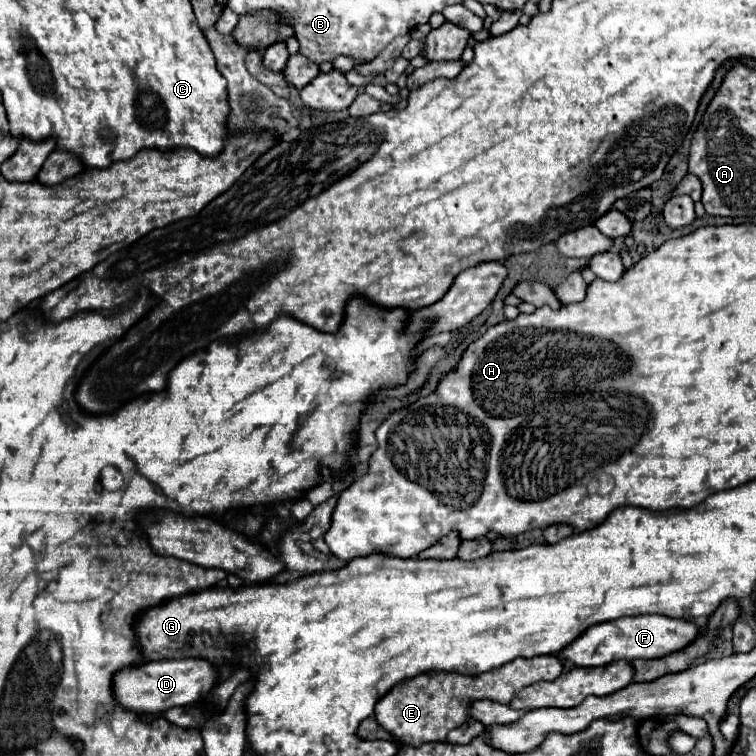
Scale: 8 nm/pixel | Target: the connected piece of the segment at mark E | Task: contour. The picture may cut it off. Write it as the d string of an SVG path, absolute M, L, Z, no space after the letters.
M540 655L534 659L514 659L498 669L480 675L460 675L460 673L420 673L402 681L386 693L376 705L376 721L390 731L404 745L422 745L428 741L442 741L448 731L466 723L466 711L476 699L492 699L498 703L508 703L522 687L538 681L556 679L564 669L558 655Z

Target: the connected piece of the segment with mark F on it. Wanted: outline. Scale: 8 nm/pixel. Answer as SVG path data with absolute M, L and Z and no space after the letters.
M638 615L638 617L622 617L618 621L598 623L586 633L582 633L572 645L568 645L560 657L570 659L572 663L583 667L602 667L612 661L633 661L635 659L658 659L676 649L684 649L698 637L700 629L686 619L670 619L662 615Z

